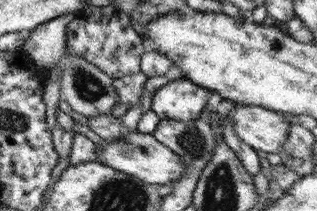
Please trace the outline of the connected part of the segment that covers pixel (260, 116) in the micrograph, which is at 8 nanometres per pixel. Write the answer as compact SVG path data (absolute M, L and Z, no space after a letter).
M235 105L232 114L228 115L228 117L232 129L240 138L240 141L243 141L255 151L278 153L289 132L290 124L286 122L286 119L281 114L259 105Z

